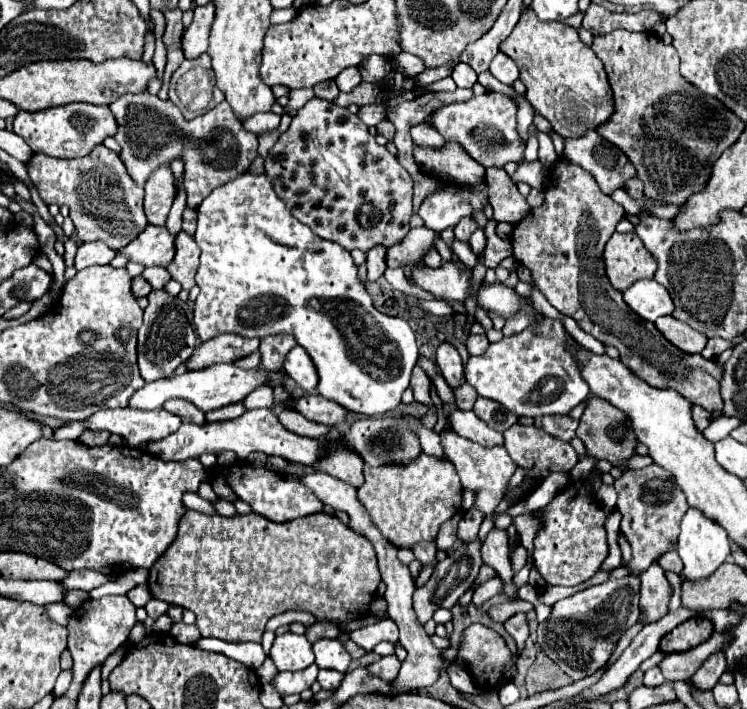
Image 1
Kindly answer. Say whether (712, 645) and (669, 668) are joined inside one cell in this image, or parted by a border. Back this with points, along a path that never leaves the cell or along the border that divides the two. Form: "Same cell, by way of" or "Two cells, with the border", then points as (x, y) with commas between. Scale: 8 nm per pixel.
Same cell, by way of (689, 659)

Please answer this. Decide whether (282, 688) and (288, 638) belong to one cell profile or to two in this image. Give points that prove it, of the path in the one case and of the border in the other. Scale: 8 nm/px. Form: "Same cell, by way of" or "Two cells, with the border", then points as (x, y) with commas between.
Two cells, with the border (279, 671), (302, 671), (305, 670), (307, 667), (310, 667), (315, 662)

